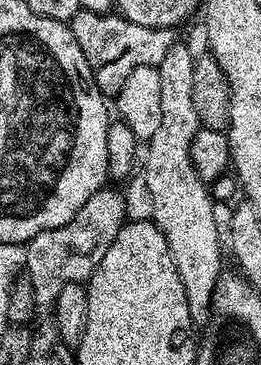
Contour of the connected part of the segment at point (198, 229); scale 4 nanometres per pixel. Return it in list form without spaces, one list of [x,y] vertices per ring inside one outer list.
[[[184,41],[173,42],[166,57],[162,57],[159,65],[162,77],[162,125],[158,125],[158,133],[147,140],[148,160],[144,163],[142,174],[153,199],[151,222],[166,237],[166,245],[186,293],[188,316],[192,321],[207,321],[212,317],[214,289],[222,274],[222,231],[216,228],[216,215],[212,212],[214,200],[209,188],[198,177],[188,153],[194,133],[201,128],[198,115],[194,113],[193,98],[190,97],[194,63],[188,44]]]

